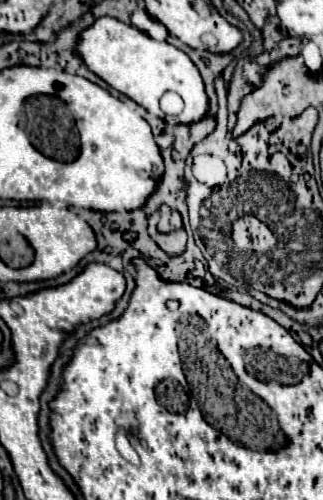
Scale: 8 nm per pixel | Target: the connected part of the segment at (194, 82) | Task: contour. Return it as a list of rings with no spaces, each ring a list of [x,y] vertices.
[[[103,16],[95,20],[95,24],[81,34],[77,42],[77,54],[83,58],[87,68],[103,78],[111,88],[129,96],[133,102],[155,116],[163,114],[159,108],[159,100],[165,92],[177,92],[183,98],[185,124],[203,120],[209,110],[209,96],[205,92],[199,68],[185,52],[171,46],[169,42],[157,42],[145,32],[115,18]]]

